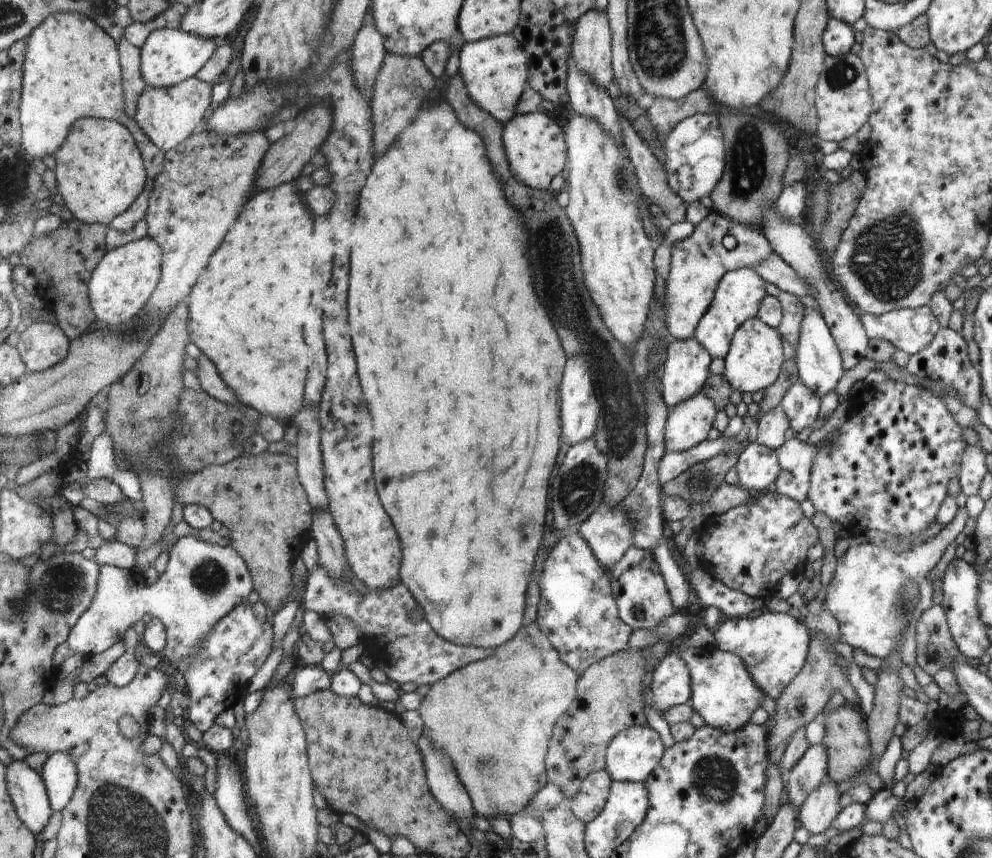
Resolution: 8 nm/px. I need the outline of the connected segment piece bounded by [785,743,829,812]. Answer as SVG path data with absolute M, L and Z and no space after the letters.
M823 744L810 746L793 770L787 774L786 790L789 804L797 810L807 801L808 794L821 786L829 772L829 756Z

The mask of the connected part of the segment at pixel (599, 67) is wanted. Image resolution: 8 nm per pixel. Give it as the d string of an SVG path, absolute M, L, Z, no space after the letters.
M591 11L579 18L571 44L576 67L599 88L608 89L612 82L610 68L610 29L606 11Z

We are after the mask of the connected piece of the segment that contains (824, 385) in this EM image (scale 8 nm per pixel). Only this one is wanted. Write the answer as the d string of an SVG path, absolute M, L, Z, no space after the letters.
M806 309L803 315L799 342L796 346L795 362L797 363L799 381L804 384L818 399L833 392L840 382L844 371L840 350L824 323L821 312Z

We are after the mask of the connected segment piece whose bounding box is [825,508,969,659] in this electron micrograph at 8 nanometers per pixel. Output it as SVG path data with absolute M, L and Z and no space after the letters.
M959 508L954 521L940 530L933 538L912 545L905 552L894 552L883 545L860 544L850 546L846 553L837 558L836 573L828 585L825 604L840 625L842 642L852 649L862 649L866 655L888 659L899 646L909 618L901 609L904 588L908 583L920 584L940 562L948 546L963 532L969 519L966 508Z

